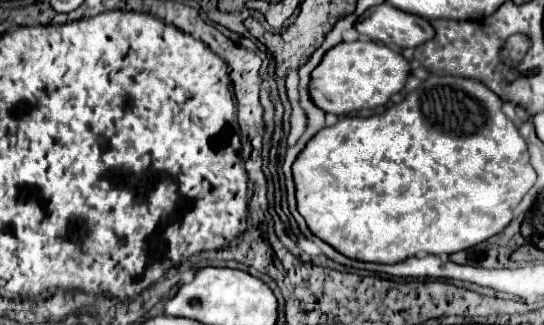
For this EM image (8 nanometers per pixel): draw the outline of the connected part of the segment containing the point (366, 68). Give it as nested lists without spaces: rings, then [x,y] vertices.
[[[358,39],[352,43],[340,43],[330,49],[320,65],[312,73],[310,95],[314,103],[326,111],[344,115],[360,109],[374,109],[390,101],[392,95],[400,93],[410,77],[410,61],[402,53],[392,51],[382,43]]]

